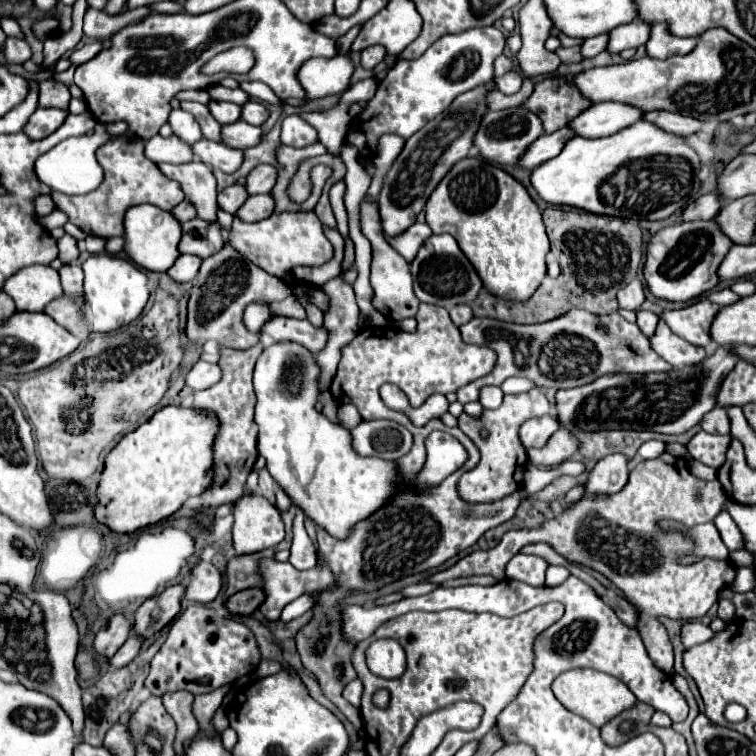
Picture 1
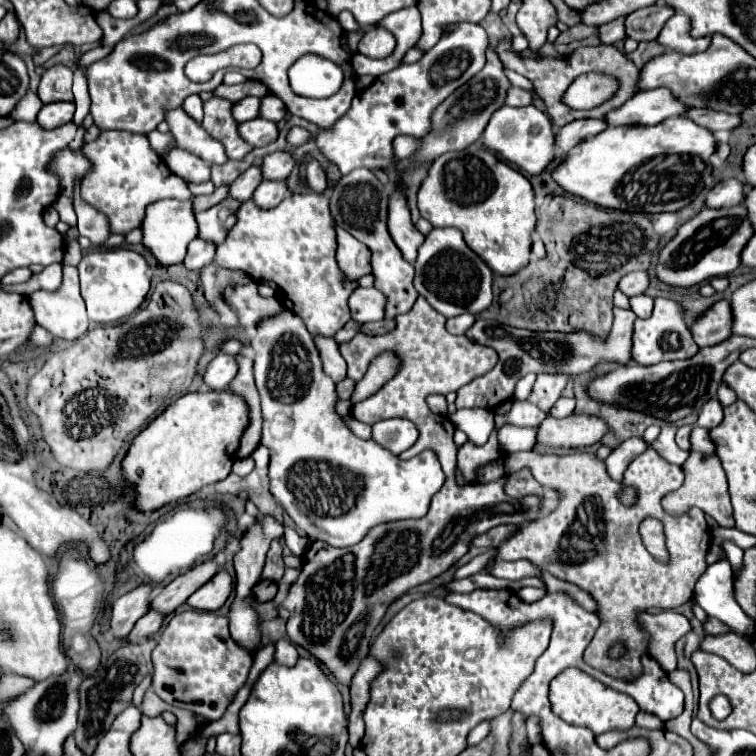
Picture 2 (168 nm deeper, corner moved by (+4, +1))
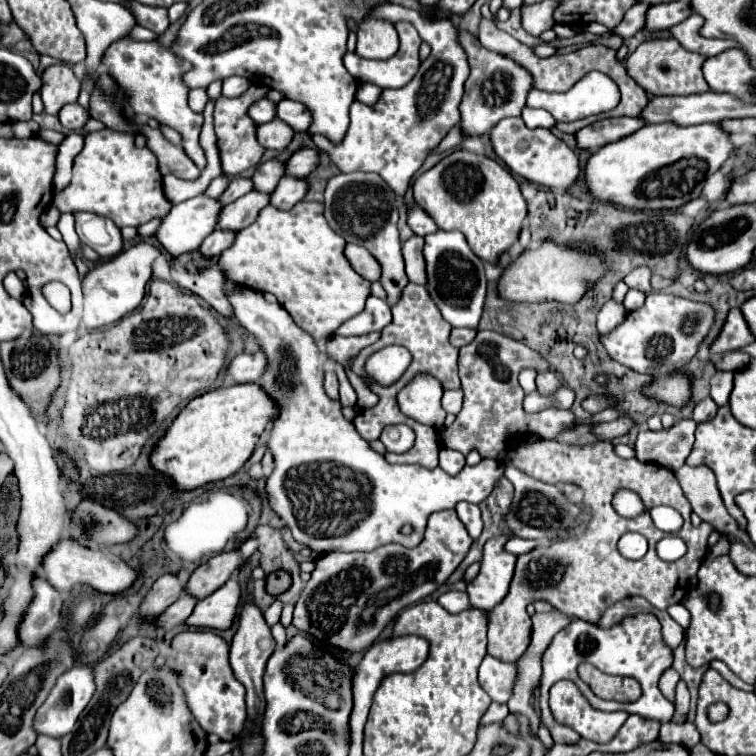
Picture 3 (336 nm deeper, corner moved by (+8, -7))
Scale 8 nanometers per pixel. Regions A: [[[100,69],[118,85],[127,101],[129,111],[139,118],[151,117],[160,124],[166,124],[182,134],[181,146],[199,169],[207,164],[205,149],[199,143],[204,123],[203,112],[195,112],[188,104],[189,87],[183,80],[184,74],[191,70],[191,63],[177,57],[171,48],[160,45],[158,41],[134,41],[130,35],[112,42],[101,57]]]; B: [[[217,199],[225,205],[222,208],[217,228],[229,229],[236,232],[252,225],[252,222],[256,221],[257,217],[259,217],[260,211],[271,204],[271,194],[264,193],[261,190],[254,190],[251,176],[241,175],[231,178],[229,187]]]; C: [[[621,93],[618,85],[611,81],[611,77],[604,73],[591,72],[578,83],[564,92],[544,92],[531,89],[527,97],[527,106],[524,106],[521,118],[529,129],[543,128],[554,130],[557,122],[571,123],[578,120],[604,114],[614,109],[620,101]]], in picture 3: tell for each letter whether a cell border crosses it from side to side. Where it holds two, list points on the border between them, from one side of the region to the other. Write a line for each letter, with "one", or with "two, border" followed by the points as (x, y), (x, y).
A: one
B: two, border (253, 190), (239, 196), (225, 205)
C: two, border (527, 106), (543, 108), (556, 122)

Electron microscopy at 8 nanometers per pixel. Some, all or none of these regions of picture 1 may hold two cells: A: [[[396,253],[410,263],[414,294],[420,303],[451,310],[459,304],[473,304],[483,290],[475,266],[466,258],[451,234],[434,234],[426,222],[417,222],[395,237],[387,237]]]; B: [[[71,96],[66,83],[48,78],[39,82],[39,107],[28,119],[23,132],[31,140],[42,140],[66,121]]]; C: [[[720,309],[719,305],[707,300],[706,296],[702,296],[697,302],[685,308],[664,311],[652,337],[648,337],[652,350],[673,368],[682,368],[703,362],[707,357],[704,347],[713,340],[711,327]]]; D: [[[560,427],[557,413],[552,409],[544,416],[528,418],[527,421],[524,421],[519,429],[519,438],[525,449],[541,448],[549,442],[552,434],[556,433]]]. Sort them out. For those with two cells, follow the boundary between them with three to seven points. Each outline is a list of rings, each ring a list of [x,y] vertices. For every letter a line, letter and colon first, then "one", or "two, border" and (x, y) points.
A: two, border (432, 232), (418, 248), (411, 263)
B: two, border (39, 107), (56, 107), (68, 111)
C: two, border (660, 319), (681, 337), (703, 347)
D: one

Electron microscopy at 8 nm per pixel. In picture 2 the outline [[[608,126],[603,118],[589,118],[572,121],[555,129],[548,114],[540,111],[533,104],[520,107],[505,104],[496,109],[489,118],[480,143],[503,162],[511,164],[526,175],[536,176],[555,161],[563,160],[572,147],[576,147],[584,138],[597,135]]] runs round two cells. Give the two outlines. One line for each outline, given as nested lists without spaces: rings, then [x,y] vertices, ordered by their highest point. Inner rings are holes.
[[[505,104],[496,109],[489,118],[480,143],[503,162],[511,164],[526,175],[536,176],[555,163],[553,156],[555,132],[556,129],[552,126],[548,114],[540,111],[533,104],[520,107]]]
[[[589,118],[572,121],[572,123],[557,128],[553,141],[555,161],[563,160],[572,147],[576,147],[584,138],[604,131],[608,126],[603,118]]]

